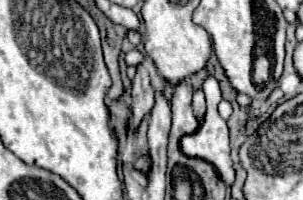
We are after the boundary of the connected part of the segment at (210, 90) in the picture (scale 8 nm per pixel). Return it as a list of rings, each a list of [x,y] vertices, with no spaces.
[[[208,75],[202,83],[202,89],[206,95],[208,111],[200,127],[194,133],[182,137],[180,141],[182,151],[188,157],[206,159],[208,163],[216,167],[224,183],[234,183],[236,171],[234,171],[234,163],[230,157],[230,131],[228,131],[226,121],[216,111],[216,105],[222,99],[218,81],[212,75]]]

